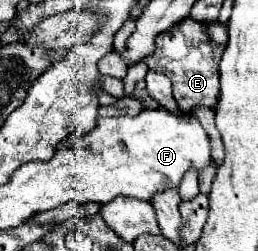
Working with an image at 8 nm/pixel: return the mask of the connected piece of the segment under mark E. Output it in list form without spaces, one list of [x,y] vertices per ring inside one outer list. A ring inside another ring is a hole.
[[[184,18],[174,26],[174,30],[166,30],[158,34],[156,50],[150,58],[144,58],[148,70],[166,74],[172,82],[174,100],[180,110],[190,112],[192,106],[208,106],[214,108],[218,102],[218,64],[222,58],[224,48],[216,46],[208,40],[206,30],[202,24],[194,22],[192,18]]]

